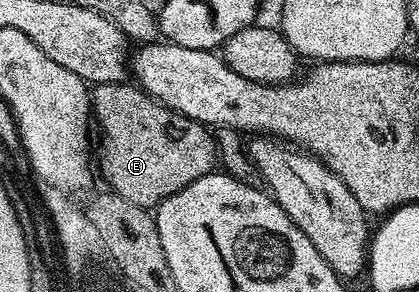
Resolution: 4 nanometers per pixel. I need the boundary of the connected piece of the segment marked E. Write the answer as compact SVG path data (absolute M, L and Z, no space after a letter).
M130 81L122 82L100 82L90 91L91 95L91 112L93 115L94 125L99 126L99 134L103 137L103 143L97 146L97 170L103 173L103 178L108 182L106 184L109 190L117 196L124 197L130 203L143 206L146 208L158 207L169 196L173 196L181 188L185 188L189 184L193 184L193 180L197 180L201 176L212 173L217 166L217 151L215 148L215 135L203 123L193 120L189 116L179 114L175 110L170 110L165 104L161 104L157 99L150 98L138 85L132 84Z

